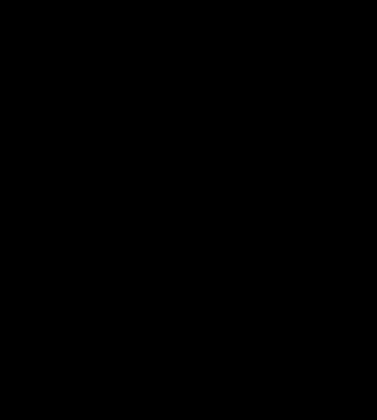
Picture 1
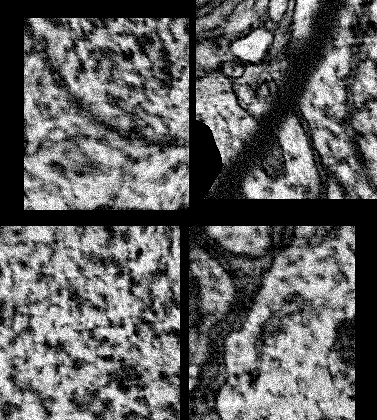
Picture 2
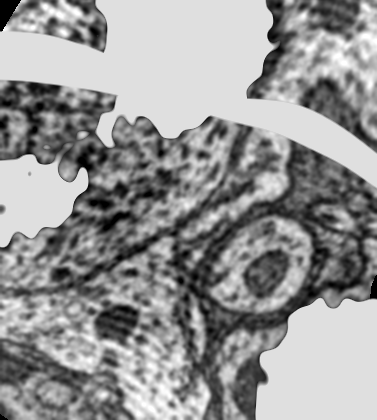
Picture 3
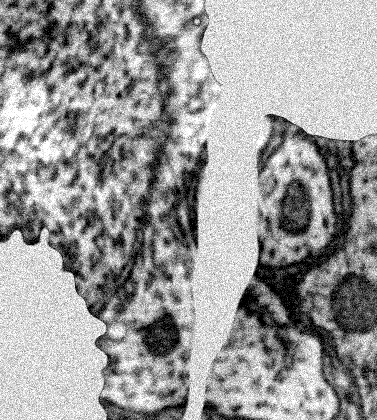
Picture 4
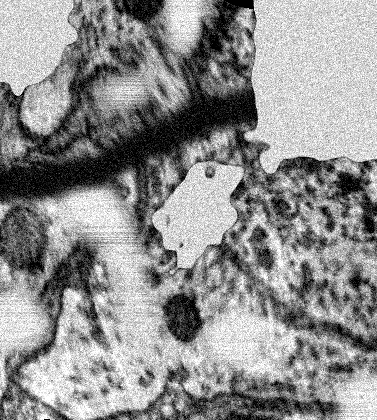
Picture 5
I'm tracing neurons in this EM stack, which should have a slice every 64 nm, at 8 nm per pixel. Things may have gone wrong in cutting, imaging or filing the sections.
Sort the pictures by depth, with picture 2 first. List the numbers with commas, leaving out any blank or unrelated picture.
2, 4, 3, 5

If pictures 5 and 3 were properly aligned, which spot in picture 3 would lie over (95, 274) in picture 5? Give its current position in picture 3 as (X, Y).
(203, 351)

